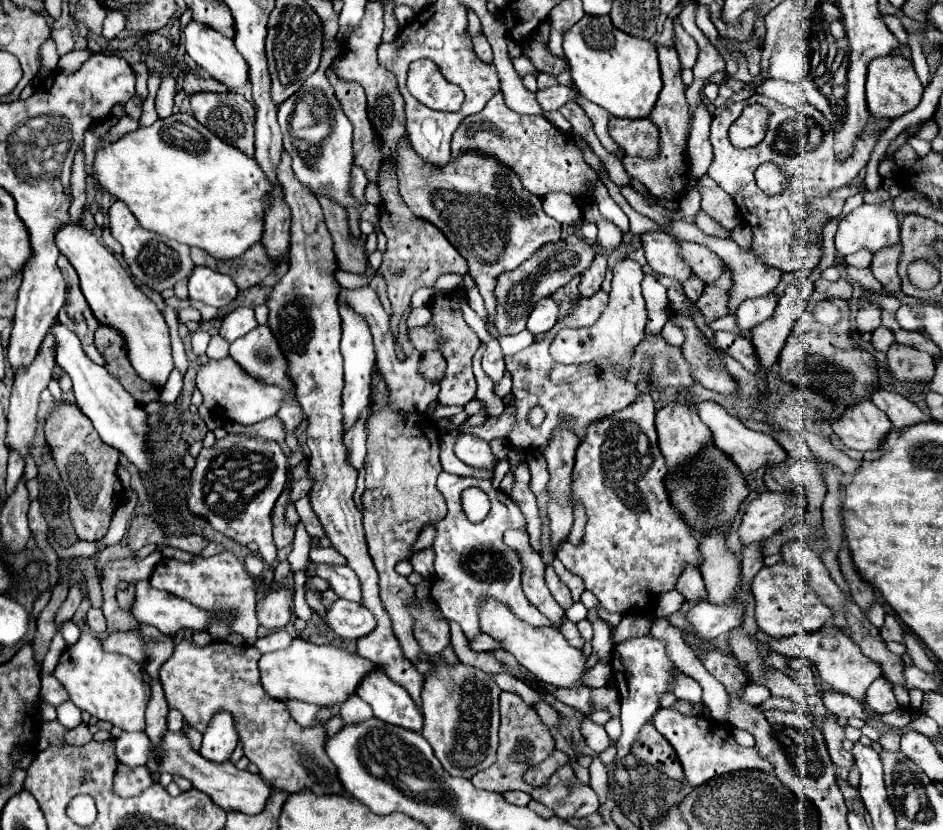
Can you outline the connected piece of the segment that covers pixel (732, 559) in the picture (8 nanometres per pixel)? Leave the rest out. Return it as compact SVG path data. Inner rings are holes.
M708 533L700 541L700 553L704 555L700 573L710 595L708 601L710 603L734 601L740 565L736 561L736 555L726 549L726 539L718 533Z

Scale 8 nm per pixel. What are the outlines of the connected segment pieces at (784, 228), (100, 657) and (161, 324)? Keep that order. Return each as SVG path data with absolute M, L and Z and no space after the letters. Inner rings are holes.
M754 93L746 101L734 103L726 107L720 115L714 115L712 129L710 129L710 143L714 149L714 161L708 169L708 175L736 201L738 211L744 219L744 223L752 229L752 253L768 267L776 267L780 271L812 271L818 267L822 259L822 229L830 221L830 215L826 211L808 211L810 199L824 199L830 195L830 191L846 187L862 167L866 167L870 159L870 151L874 149L878 137L868 137L868 139L858 139L856 151L852 157L848 157L844 163L836 163L836 157L832 153L834 145L834 135L828 125L828 121L822 117L820 111L814 107L808 109L808 113L800 113L796 109L784 107L782 103ZM748 105L764 105L770 111L768 119L768 129L766 129L766 139L758 143L752 149L736 149L728 141L728 127L732 121L736 121L744 107ZM762 163L776 163L782 173L790 179L788 189L784 189L778 195L766 195L754 179L754 171ZM802 237L810 237L810 241L818 241L814 249L810 249L810 241Z
M82 633L76 645L66 647L54 677L66 687L70 701L82 711L110 721L122 731L144 731L144 711L150 699L150 685L140 673L140 665L118 653L104 653L102 643L90 633Z
M66 225L60 229L56 243L60 253L64 253L76 269L80 277L80 289L98 323L122 333L124 345L128 349L128 361L144 381L156 385L158 389L164 387L164 381L168 381L168 375L174 369L174 361L170 351L168 325L158 307L132 283L130 273L120 267L118 259L94 237L94 233L86 231L82 225Z

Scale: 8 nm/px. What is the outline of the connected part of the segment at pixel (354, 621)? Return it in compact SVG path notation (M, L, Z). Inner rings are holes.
M338 599L322 617L326 627L342 639L358 639L368 635L376 627L374 615L358 603Z

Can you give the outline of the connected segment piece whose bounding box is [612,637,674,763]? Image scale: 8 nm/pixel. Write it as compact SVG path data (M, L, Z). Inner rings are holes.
M636 637L636 639L628 639L624 643L614 645L612 651L612 677L614 677L614 685L620 691L620 703L622 703L622 735L616 741L616 759L614 763L618 763L624 755L630 753L630 745L636 741L642 725L660 709L660 695L670 691L670 669L672 669L672 661L666 655L664 643L654 639L654 637Z

